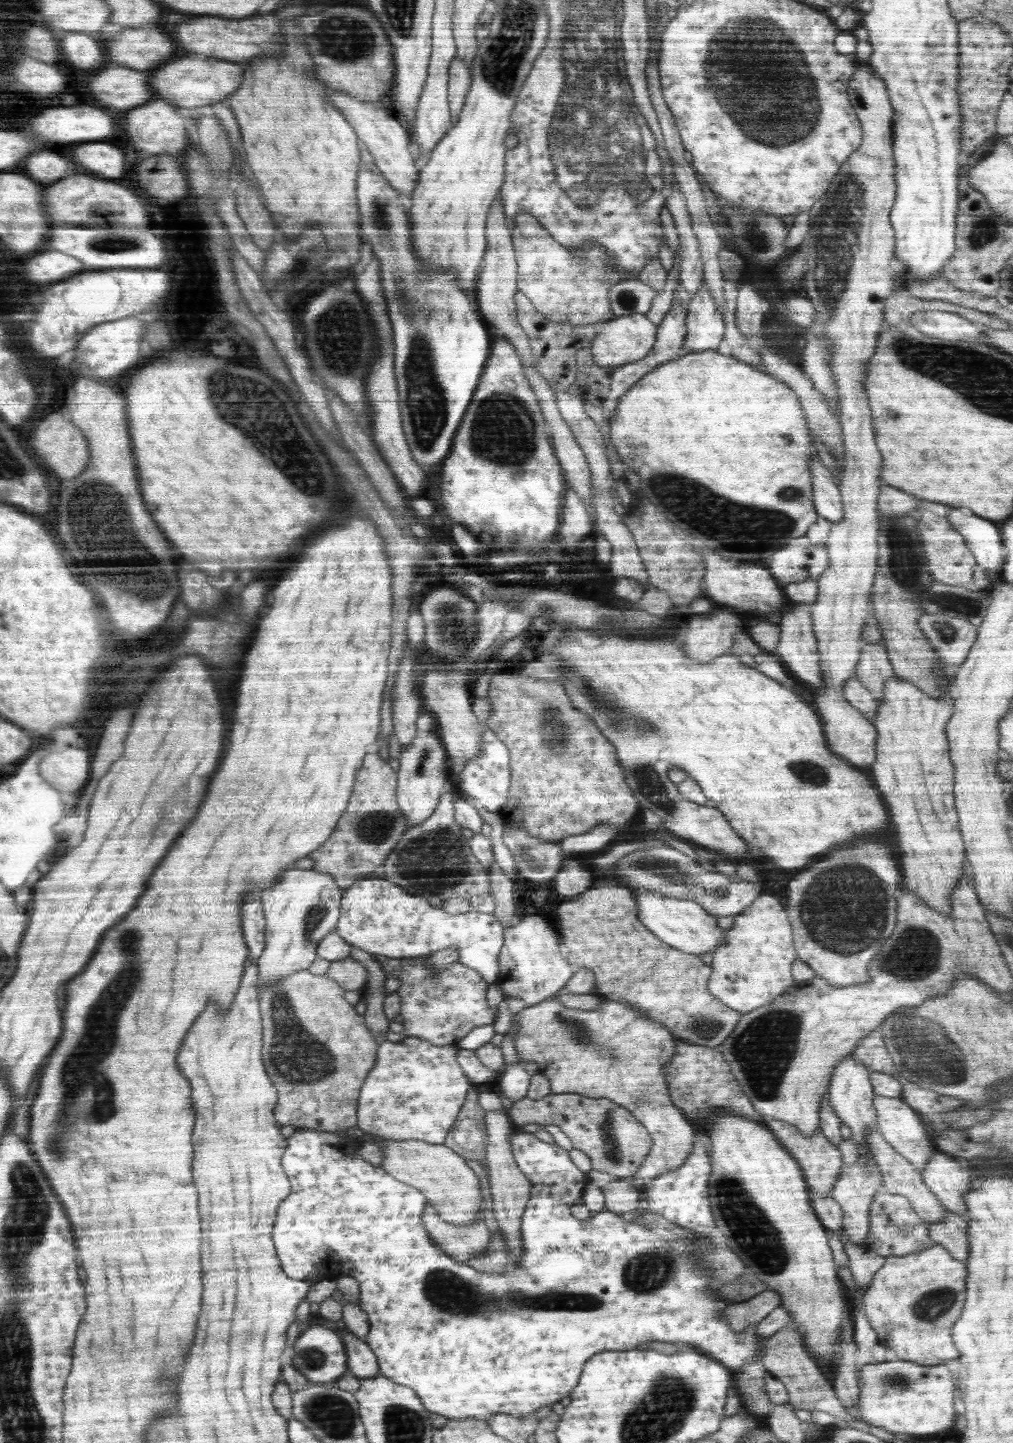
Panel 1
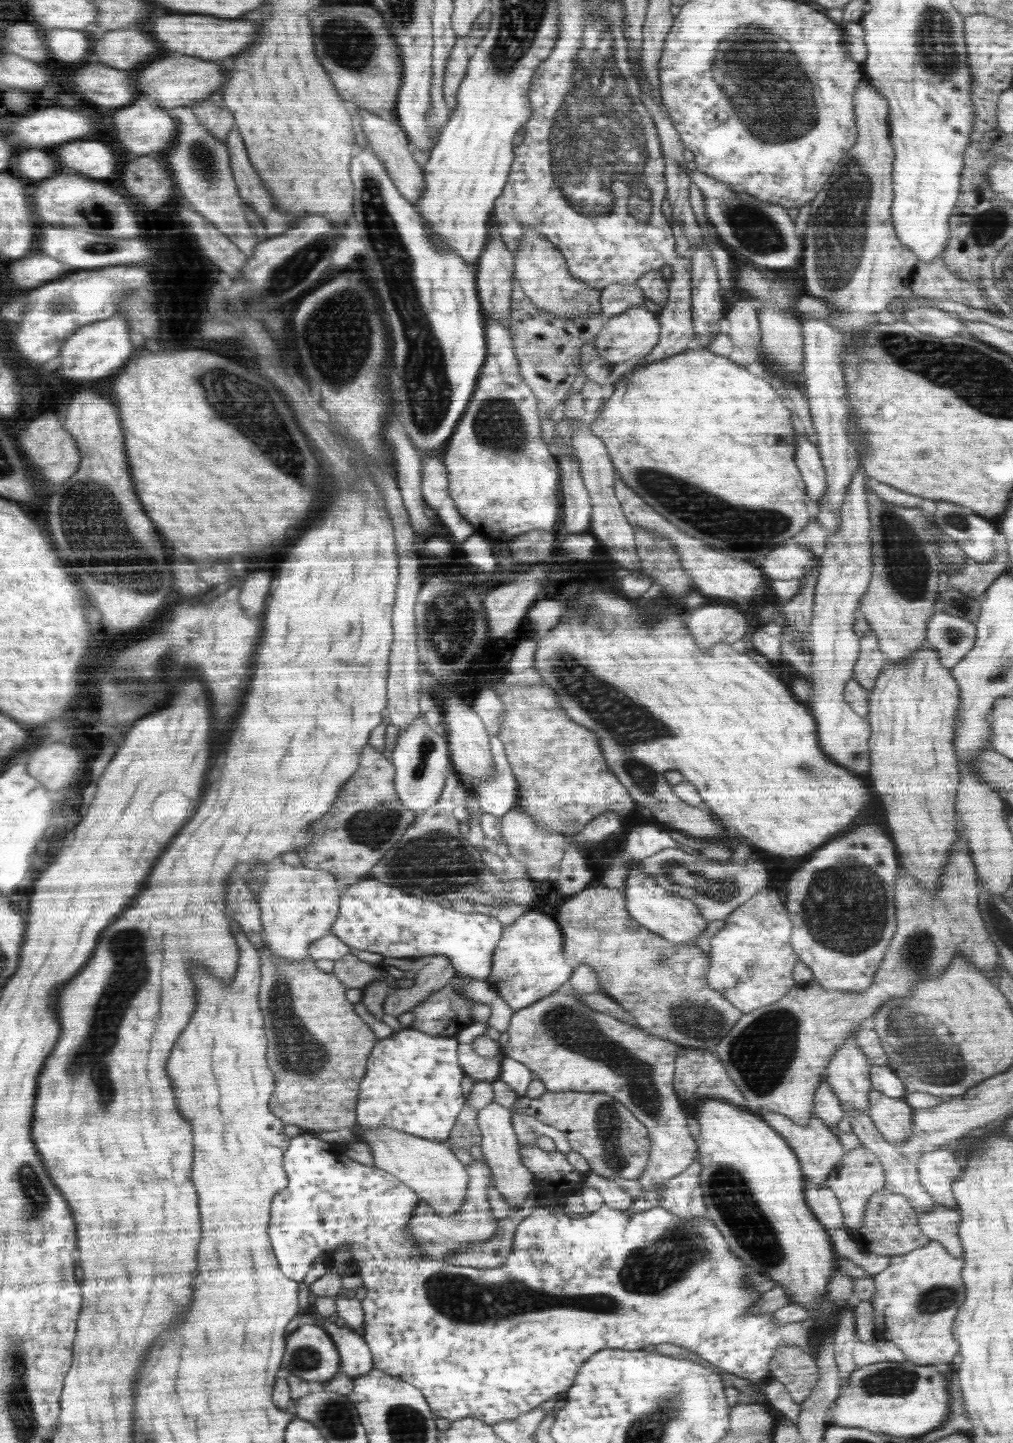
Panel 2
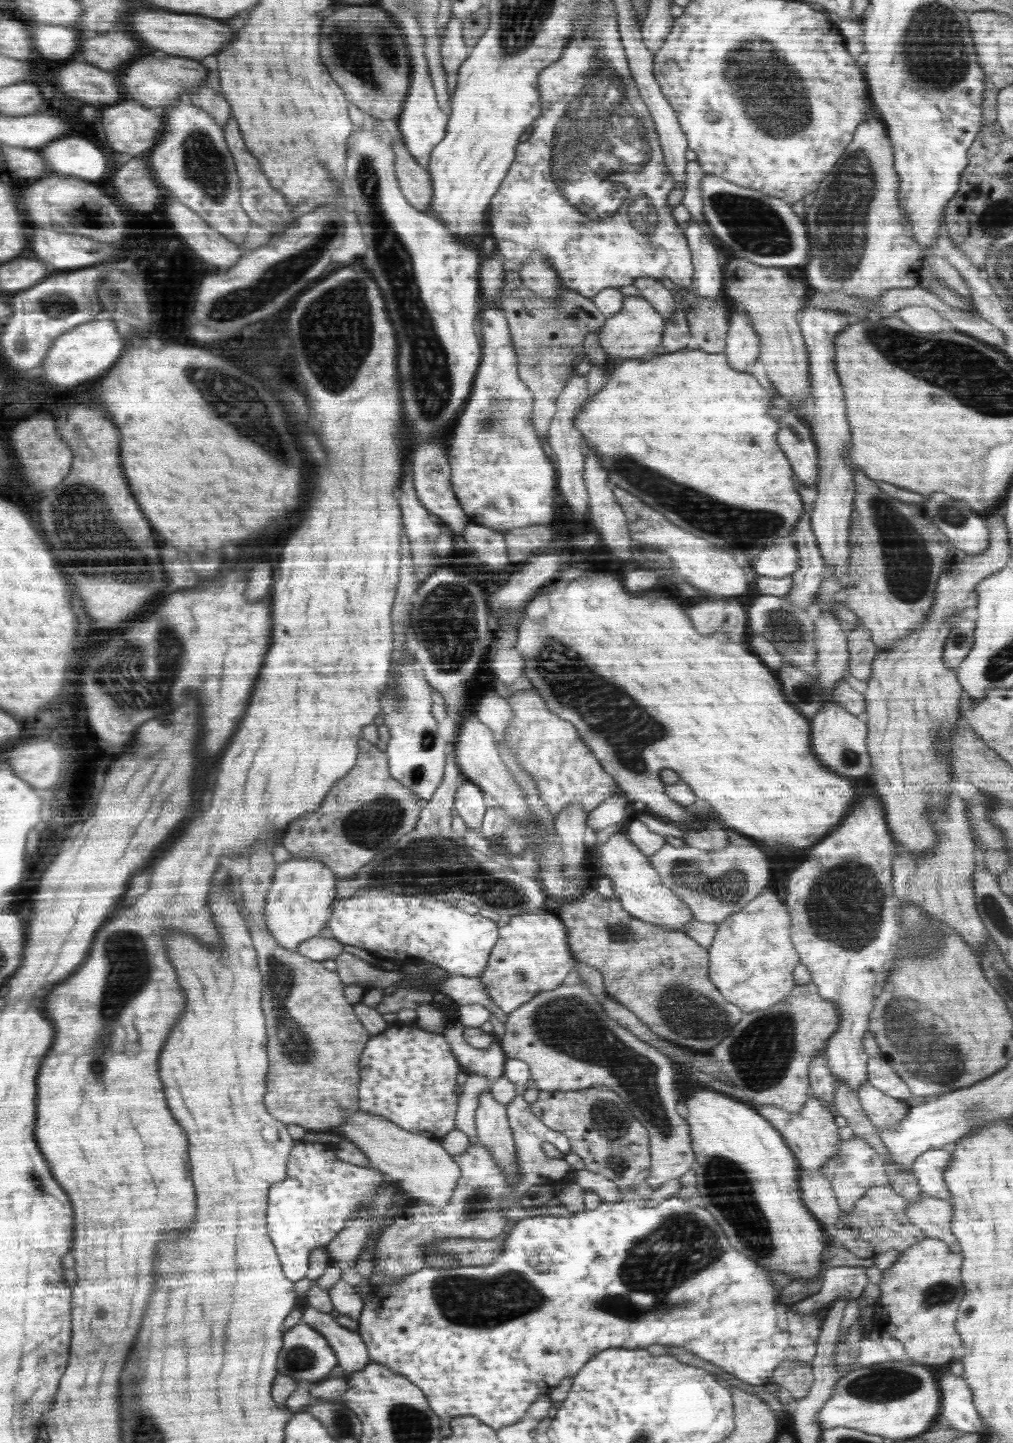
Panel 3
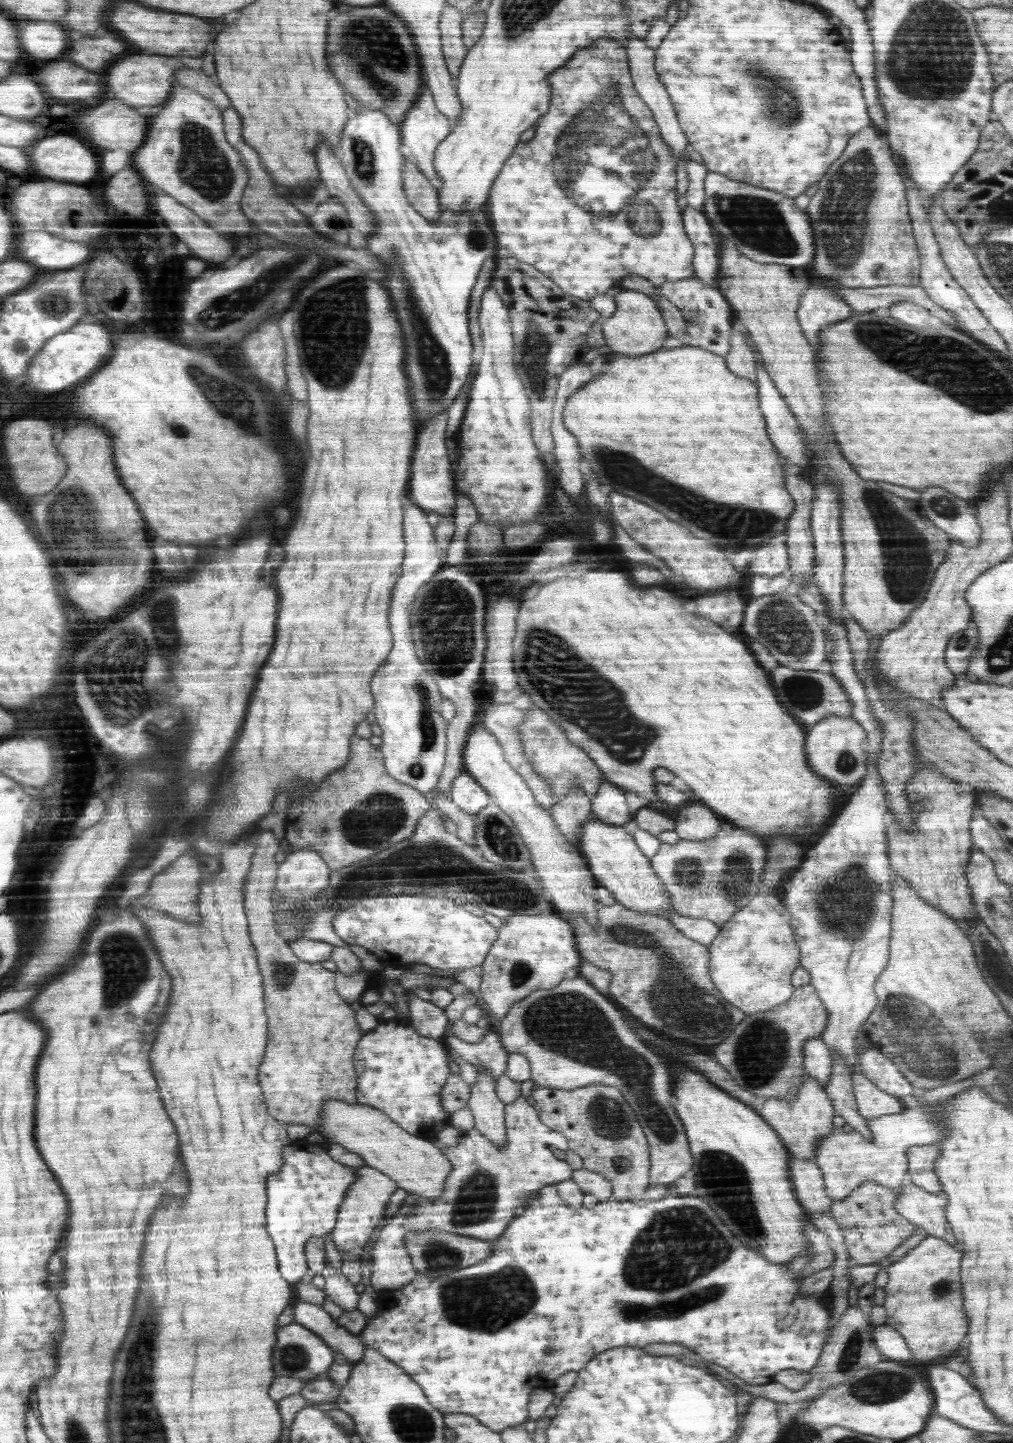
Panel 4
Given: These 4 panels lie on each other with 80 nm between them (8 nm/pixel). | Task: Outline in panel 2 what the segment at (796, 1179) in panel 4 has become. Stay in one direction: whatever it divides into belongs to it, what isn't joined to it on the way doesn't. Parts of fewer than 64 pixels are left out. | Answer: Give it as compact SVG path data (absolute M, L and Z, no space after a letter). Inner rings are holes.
M806 1181L806 1202L809 1202L810 1210L825 1223L827 1229L844 1226L845 1216L841 1212L840 1202L830 1187Z

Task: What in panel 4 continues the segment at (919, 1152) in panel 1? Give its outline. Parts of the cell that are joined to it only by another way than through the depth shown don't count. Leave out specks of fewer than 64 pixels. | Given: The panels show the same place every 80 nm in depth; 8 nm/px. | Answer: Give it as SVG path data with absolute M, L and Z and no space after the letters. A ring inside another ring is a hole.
M858 1065L851 1076L852 1091L858 1112L867 1120L884 1115L901 1113L905 1107L900 1103L900 1098L888 1094L862 1075Z

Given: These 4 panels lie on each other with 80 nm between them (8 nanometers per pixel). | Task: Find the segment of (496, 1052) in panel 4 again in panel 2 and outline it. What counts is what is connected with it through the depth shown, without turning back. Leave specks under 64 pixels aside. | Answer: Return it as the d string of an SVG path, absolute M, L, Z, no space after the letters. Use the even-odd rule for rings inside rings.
M457 1043L457 1045L461 1066L466 1075L473 1079L473 1082L482 1082L482 1080L494 1082L500 1078L502 1054L488 1058L479 1055L472 1045L460 1043Z

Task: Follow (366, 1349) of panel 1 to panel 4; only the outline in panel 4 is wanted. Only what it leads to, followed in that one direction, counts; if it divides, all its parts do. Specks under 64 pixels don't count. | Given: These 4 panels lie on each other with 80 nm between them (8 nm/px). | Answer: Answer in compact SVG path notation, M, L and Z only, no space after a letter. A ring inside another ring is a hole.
M298 1299L293 1302L293 1310L294 1323L309 1327L314 1334L320 1335L334 1351L344 1355L353 1366L361 1361L365 1347L360 1336L338 1325L336 1319L326 1313L322 1306Z

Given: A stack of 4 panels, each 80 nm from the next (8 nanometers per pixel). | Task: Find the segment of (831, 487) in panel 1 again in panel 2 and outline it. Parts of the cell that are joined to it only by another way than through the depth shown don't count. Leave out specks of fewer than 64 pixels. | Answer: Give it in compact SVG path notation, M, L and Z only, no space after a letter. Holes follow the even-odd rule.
M794 433L797 452L797 466L801 468L802 479L805 480L806 491L811 500L817 502L826 496L826 471L822 467L822 460L818 453L817 446L808 441L806 434Z

